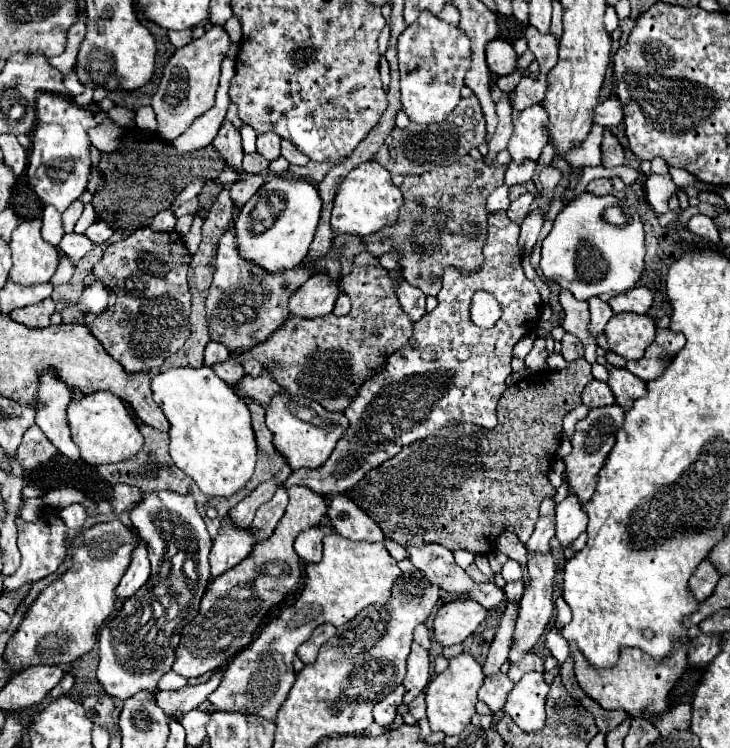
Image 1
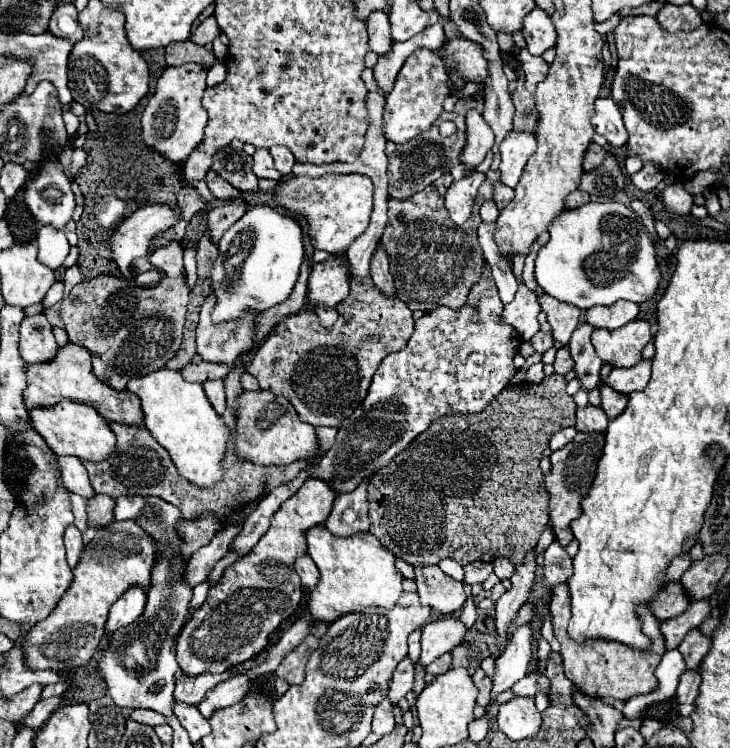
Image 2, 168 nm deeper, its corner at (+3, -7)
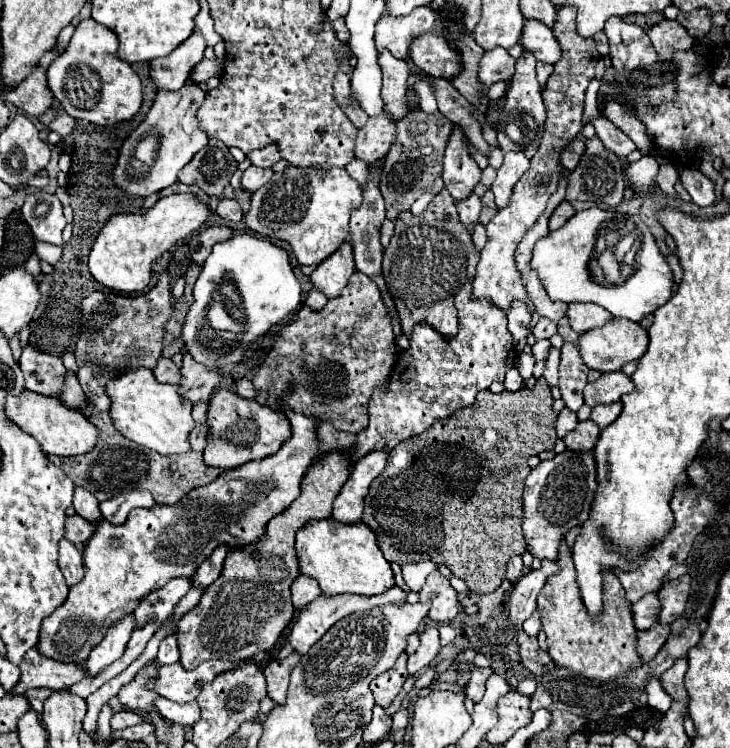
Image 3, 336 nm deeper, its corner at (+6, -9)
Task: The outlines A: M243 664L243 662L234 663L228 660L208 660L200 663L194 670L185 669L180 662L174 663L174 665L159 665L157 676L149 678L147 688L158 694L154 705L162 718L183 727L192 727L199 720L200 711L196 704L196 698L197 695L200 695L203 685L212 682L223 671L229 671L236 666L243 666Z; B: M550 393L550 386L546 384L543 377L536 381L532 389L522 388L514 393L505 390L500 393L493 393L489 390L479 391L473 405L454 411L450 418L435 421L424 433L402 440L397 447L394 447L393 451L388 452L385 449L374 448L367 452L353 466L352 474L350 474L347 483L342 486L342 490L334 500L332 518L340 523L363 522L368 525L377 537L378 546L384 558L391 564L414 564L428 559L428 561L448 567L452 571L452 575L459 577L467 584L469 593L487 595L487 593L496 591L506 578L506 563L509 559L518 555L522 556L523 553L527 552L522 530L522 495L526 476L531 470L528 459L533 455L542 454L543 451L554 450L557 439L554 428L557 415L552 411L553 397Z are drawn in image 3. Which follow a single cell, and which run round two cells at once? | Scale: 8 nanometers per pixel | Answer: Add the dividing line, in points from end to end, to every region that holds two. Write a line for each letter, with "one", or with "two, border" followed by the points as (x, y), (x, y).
A: two, border (158, 695), (178, 702), (195, 701)
B: two, border (389, 452), (385, 466), (370, 483), (363, 498), (361, 521)

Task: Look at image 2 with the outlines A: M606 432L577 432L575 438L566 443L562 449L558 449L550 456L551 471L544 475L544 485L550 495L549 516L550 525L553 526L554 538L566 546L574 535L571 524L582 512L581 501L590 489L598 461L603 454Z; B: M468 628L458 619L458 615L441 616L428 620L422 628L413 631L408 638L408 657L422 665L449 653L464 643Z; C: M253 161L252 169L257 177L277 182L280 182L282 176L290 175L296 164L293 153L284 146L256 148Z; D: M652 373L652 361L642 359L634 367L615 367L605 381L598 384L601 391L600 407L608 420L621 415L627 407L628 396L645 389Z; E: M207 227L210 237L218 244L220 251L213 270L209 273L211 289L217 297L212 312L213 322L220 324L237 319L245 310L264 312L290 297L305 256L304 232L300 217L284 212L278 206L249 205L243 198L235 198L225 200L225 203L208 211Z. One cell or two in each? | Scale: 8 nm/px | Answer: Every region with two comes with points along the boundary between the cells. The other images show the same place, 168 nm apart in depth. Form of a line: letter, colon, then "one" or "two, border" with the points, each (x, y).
A: one
B: two, border (422, 628), (419, 638), (418, 661)
C: two, border (269, 149), (273, 164), (282, 175)
D: two, border (604, 382), (616, 390), (627, 396)
E: two, border (249, 205), (242, 215), (219, 238), (218, 243)

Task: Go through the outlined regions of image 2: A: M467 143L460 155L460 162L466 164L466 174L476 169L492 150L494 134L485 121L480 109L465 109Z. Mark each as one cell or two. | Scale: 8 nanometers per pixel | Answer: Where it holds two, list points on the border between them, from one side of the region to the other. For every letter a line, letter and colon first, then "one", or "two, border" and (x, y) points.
A: one

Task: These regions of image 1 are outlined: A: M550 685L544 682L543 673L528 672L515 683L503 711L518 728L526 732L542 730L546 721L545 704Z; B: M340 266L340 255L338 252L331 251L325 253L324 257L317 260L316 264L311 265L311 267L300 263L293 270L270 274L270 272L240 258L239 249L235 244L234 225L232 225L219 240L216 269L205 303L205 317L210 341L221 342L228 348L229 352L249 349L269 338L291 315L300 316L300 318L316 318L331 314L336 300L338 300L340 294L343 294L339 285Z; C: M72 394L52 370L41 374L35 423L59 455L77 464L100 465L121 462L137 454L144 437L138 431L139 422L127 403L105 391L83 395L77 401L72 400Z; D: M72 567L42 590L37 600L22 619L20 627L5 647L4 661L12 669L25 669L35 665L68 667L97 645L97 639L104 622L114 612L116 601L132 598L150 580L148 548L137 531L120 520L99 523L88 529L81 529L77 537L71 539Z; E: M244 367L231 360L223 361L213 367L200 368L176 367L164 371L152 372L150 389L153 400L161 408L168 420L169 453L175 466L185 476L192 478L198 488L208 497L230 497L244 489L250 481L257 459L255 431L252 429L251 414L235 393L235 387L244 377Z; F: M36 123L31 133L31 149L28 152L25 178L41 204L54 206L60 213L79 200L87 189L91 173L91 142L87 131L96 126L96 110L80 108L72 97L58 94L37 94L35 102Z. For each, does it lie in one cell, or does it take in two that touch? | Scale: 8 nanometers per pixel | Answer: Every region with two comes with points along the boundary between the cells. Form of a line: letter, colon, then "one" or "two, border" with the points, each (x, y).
A: one
B: two, border (338, 281), (333, 279), (324, 270), (314, 273), (289, 298), (288, 309), (291, 314)
C: two, border (72, 400), (66, 405), (65, 419), (71, 440), (78, 449), (79, 456), (83, 462)
D: two, border (140, 538), (133, 548), (128, 567), (115, 587), (114, 593), (118, 599)
E: two, border (213, 367), (213, 371), (234, 389)
F: one

